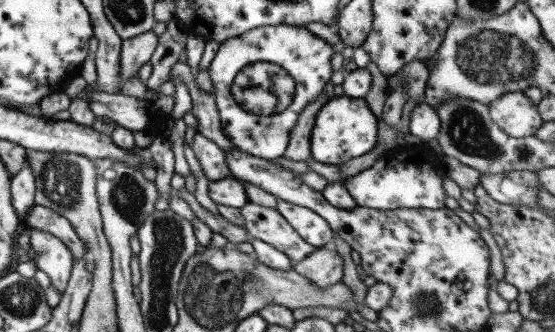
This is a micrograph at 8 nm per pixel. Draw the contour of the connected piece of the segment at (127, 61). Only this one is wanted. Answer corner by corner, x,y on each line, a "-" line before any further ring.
145,31
141,35
135,35
132,39
122,41
119,62
121,63
121,72
119,72
119,90
123,83
129,79
138,77
137,71
141,65
150,62
150,58
155,52
158,36
154,31

